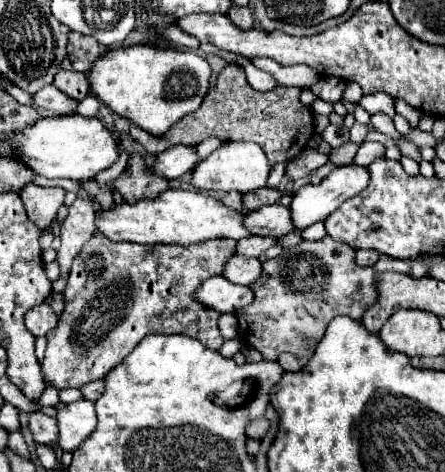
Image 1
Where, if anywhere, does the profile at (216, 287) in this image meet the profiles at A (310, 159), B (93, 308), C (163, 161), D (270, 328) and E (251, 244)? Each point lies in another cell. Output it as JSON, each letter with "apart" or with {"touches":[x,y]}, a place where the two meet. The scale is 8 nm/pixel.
{"A":"apart","B":{"touches":[199,302]},"C":"apart","D":{"touches":[248,304]},"E":"apart"}

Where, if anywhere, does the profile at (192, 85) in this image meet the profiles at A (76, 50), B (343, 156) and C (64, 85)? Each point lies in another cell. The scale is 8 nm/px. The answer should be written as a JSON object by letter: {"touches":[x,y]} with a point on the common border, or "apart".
{"A":{"touches":[94,60]},"B":"apart","C":{"touches":[89,82]}}

